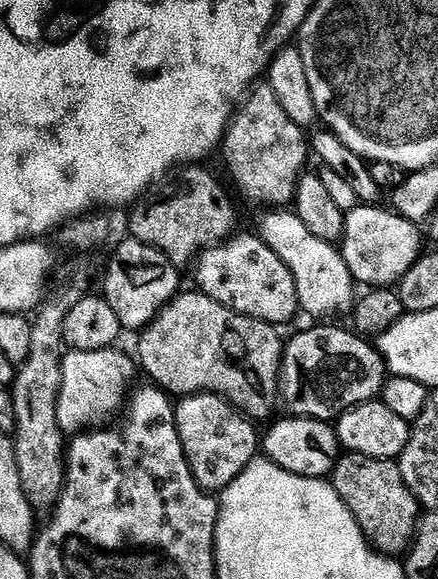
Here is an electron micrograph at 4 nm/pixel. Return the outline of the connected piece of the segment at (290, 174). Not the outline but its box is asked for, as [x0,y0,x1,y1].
[220,83,308,211]

